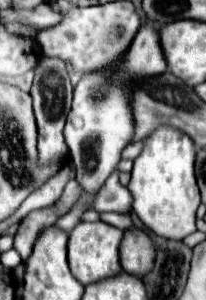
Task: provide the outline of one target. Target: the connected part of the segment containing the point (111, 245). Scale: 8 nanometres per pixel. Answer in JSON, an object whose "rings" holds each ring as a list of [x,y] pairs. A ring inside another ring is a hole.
{"rings":[[[80,222],[76,224],[76,228],[70,232],[68,238],[68,264],[70,270],[74,274],[74,278],[80,284],[92,284],[104,278],[110,278],[114,274],[118,274],[120,268],[120,260],[118,260],[118,246],[122,240],[122,230],[106,224],[106,222]]]}

